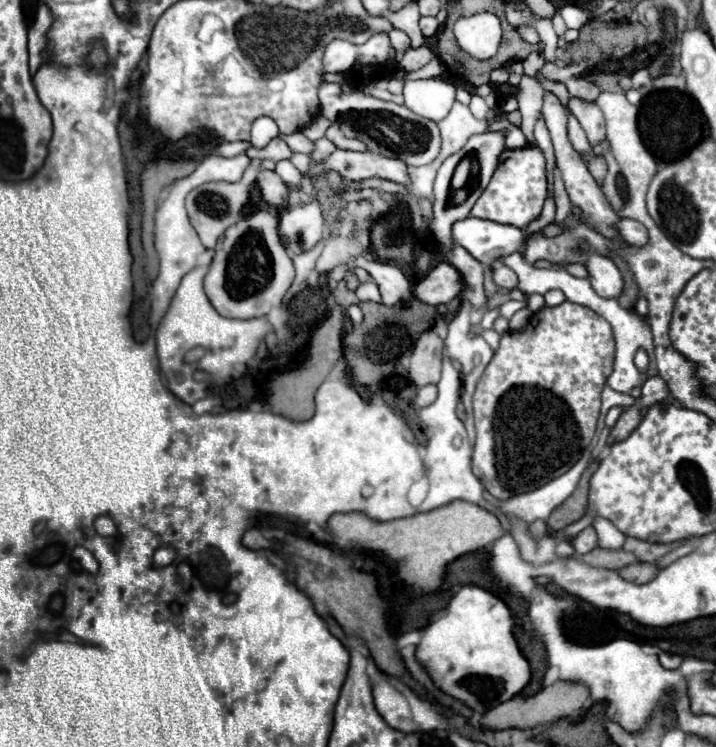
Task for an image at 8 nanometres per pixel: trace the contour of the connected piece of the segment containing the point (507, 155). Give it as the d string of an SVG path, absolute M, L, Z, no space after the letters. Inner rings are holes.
M526 145L522 149L506 149L500 157L500 165L494 171L494 177L486 191L472 207L472 217L496 221L502 225L526 227L530 221L540 217L542 205L546 201L546 167L544 155L538 147Z

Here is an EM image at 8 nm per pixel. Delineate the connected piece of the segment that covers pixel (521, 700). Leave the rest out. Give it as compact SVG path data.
M558 681L546 689L542 689L540 693L532 695L532 697L514 697L506 703L496 705L494 709L490 709L482 719L480 719L480 727L488 729L488 731L502 731L502 729L530 729L530 727L538 727L550 721L556 721L560 717L570 717L574 711L578 711L588 699L588 689L584 685L576 685L576 683L564 683Z

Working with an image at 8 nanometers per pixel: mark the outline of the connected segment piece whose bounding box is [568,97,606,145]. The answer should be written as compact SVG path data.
M570 97L568 109L580 121L580 125L584 127L590 145L600 143L606 137L604 115L602 115L602 111L600 111L600 107L596 103L580 99L580 97Z

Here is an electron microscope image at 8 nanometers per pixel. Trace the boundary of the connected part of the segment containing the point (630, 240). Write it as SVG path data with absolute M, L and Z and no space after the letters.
M620 219L618 231L620 231L622 239L628 245L644 247L644 243L648 243L648 231L646 231L646 227L642 223L636 223L634 219Z

